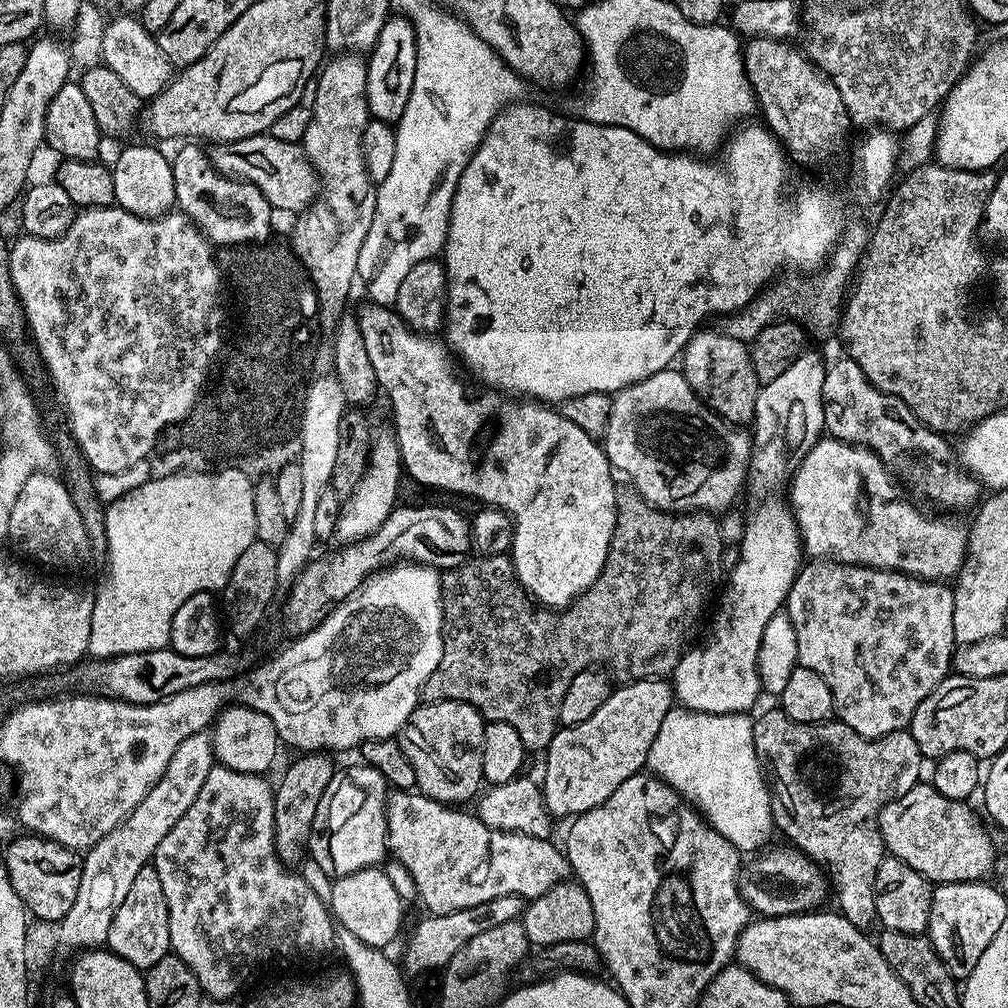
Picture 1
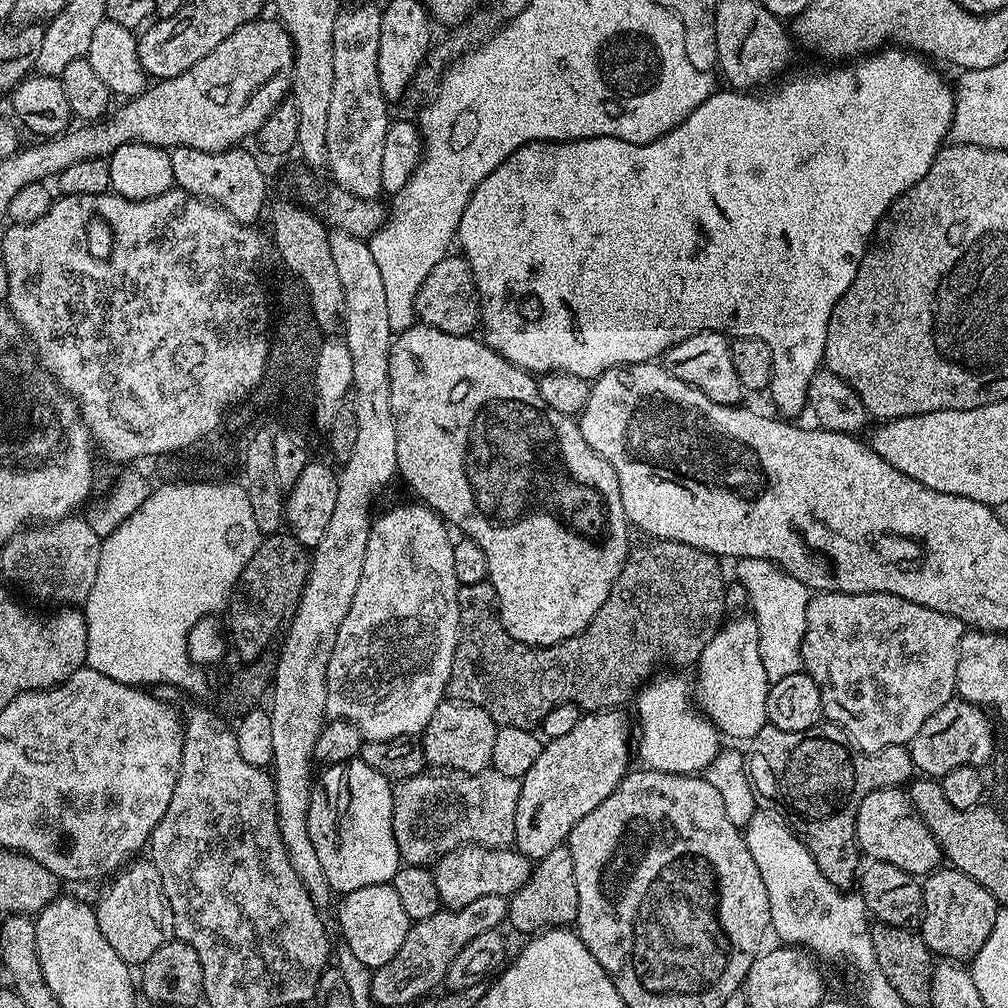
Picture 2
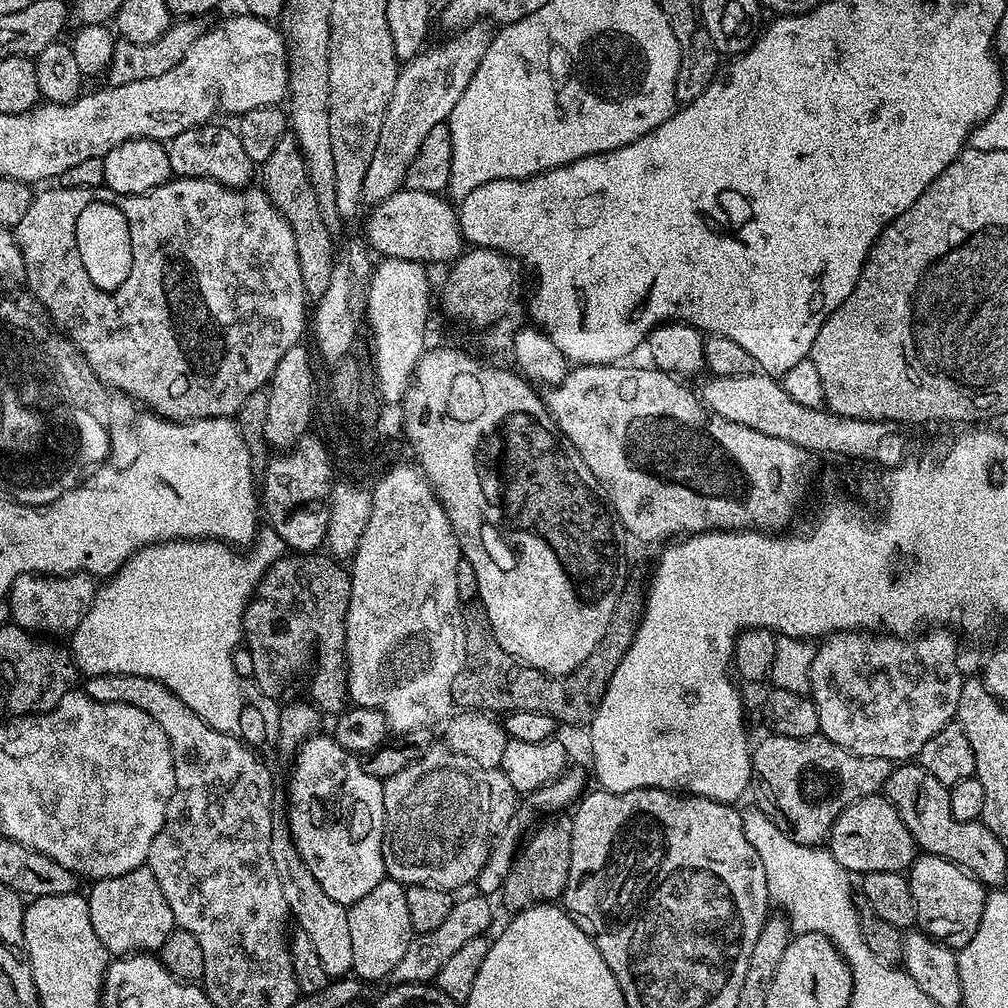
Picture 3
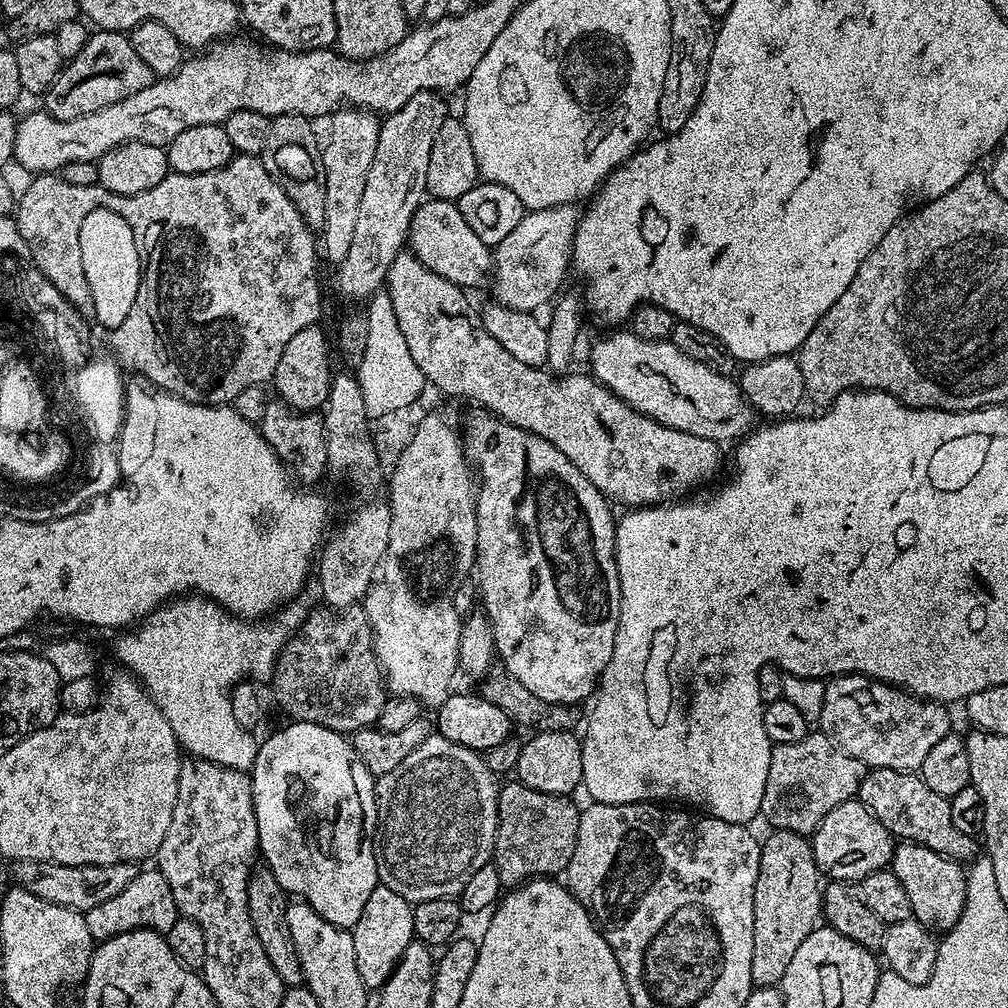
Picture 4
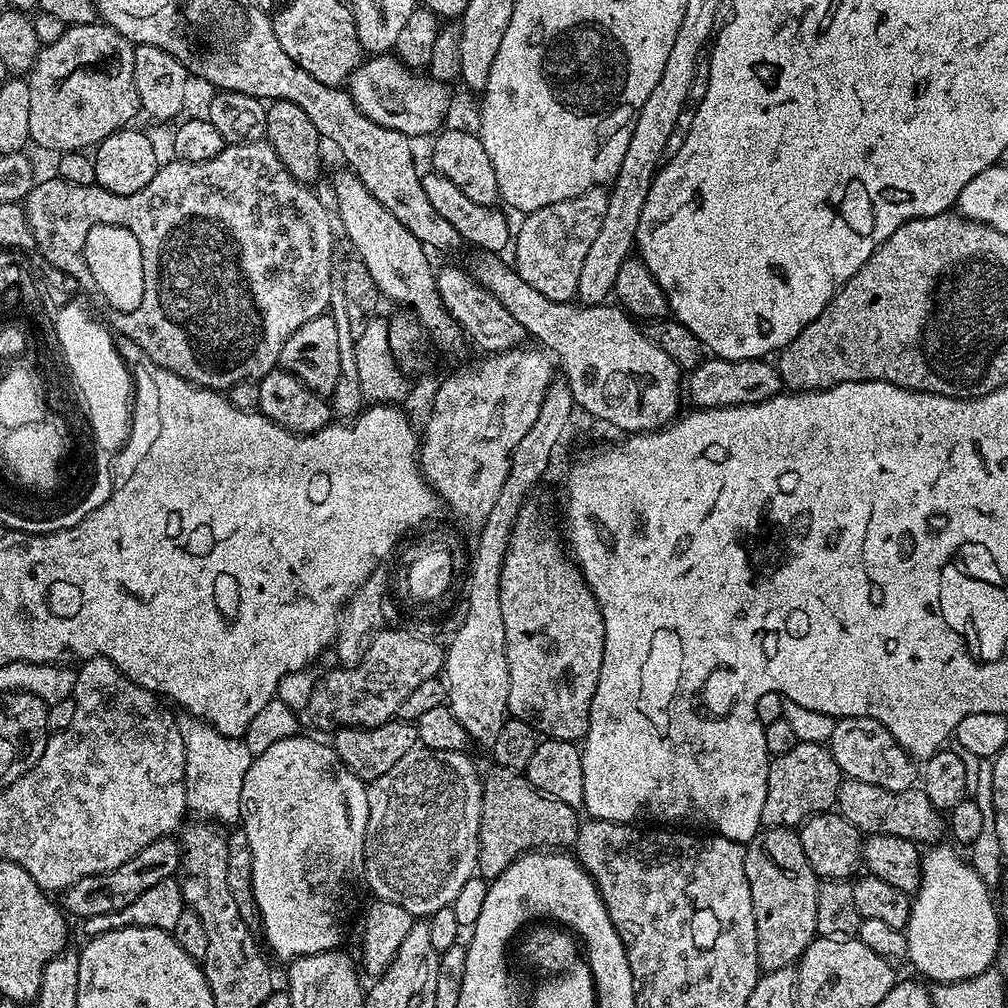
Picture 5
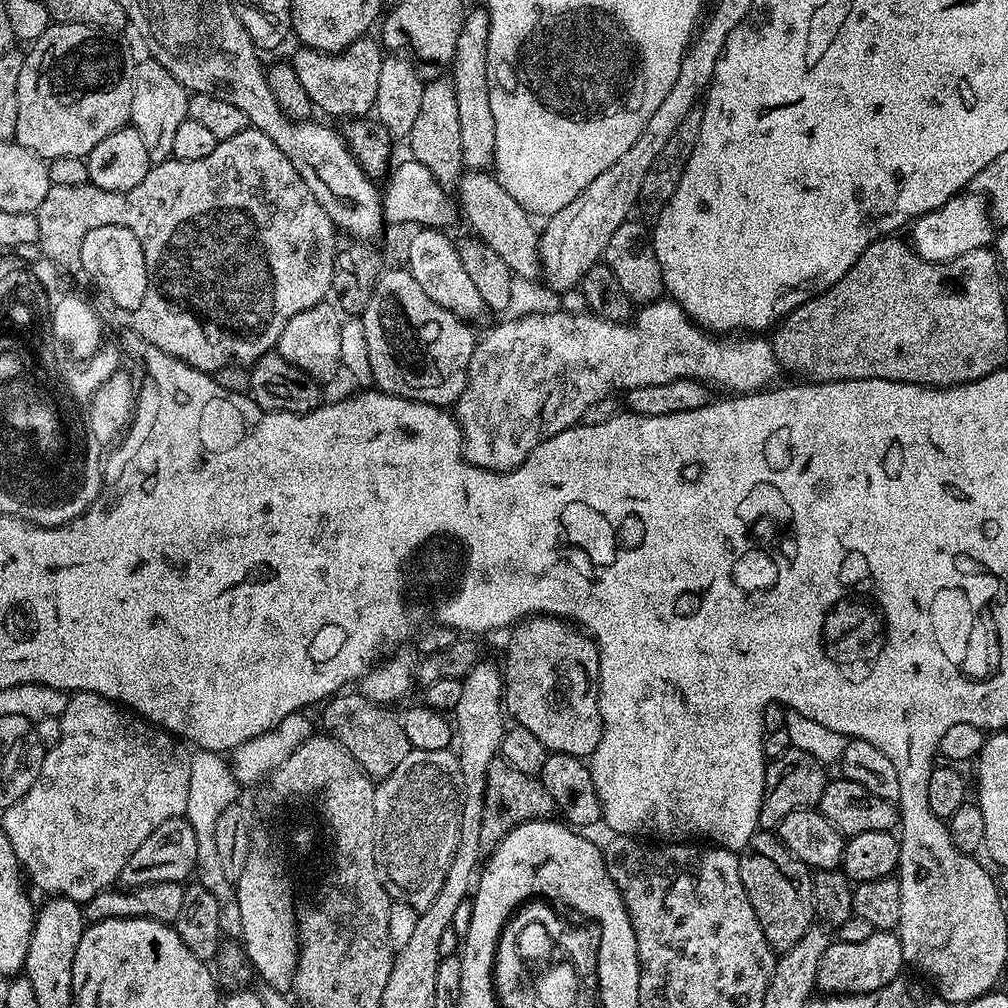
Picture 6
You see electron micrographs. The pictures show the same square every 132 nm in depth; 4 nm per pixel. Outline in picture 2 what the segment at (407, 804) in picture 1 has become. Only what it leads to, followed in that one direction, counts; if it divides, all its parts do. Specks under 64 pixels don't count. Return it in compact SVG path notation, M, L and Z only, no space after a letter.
M466 844L448 852L431 869L444 908L461 908L474 902L474 898L486 898L486 894L509 897L527 882L532 870L530 861L511 847L482 848L478 844Z

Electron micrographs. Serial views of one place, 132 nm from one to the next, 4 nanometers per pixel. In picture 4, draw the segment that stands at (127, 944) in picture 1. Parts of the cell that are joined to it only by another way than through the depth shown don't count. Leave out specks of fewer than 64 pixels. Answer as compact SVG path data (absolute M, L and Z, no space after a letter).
M158 870L152 872L137 871L136 876L119 894L114 894L107 902L94 906L84 913L86 927L90 930L93 941L109 940L118 934L133 932L139 928L150 928L153 932L166 934L178 918L174 894L170 894L170 885Z

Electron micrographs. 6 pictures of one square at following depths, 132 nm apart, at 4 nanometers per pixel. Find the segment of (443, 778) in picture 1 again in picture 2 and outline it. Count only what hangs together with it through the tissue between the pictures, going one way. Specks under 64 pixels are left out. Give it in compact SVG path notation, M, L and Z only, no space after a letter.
M441 702L438 710L434 710L430 722L426 722L422 733L425 761L436 770L451 770L465 774L485 771L492 763L494 734L497 727L498 725L490 718L490 714L486 714L486 710L482 710L478 706L459 702Z

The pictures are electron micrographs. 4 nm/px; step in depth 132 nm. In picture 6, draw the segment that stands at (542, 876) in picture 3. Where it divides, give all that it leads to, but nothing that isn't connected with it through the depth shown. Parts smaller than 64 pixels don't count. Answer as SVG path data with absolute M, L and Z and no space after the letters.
M498 758L490 766L486 774L486 794L484 795L484 809L482 810L482 834L480 835L480 851L491 854L506 838L510 830L531 820L546 820L556 812L554 798L546 791L546 786L537 777L522 774L522 770L514 770L503 760Z

